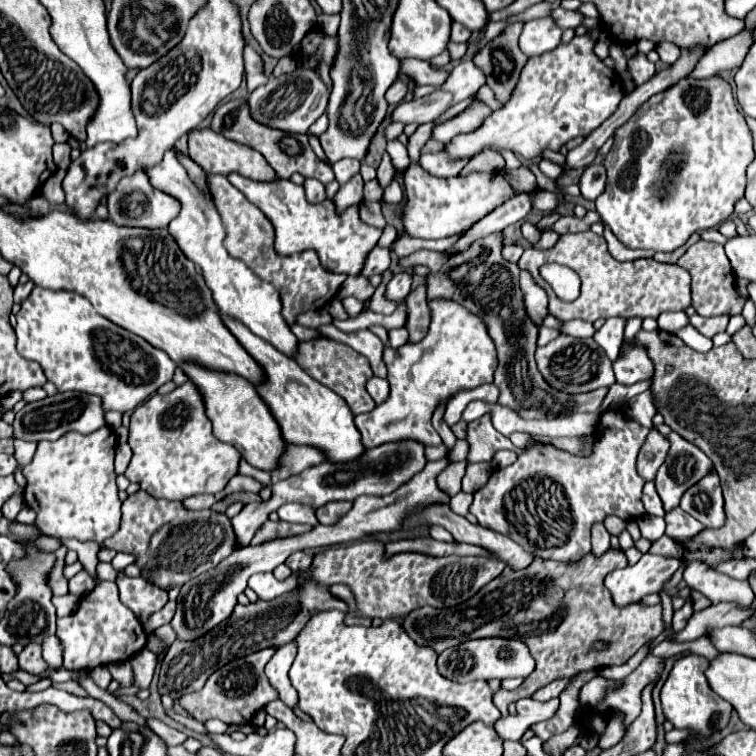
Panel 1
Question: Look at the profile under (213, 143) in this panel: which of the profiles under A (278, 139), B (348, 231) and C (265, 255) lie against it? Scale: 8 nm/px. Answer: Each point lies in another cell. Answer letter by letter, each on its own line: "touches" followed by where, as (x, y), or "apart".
A: touches (248, 147)
B: touches (251, 178)
C: touches (217, 173)

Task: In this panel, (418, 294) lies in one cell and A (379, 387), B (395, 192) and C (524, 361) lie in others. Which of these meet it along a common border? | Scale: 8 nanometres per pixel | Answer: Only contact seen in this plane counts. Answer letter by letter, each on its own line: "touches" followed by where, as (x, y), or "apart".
A: apart
B: apart
C: touches (426, 292)

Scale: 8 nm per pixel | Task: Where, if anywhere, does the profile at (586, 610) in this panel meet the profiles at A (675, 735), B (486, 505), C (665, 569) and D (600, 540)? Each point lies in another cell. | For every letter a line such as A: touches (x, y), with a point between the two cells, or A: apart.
A: apart
B: touches (562, 562)
C: touches (610, 591)
D: touches (601, 555)

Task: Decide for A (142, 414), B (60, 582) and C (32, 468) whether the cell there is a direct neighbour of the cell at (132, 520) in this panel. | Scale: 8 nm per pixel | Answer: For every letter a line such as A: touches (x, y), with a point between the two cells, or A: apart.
A: touches (159, 497)
B: apart
C: touches (119, 525)

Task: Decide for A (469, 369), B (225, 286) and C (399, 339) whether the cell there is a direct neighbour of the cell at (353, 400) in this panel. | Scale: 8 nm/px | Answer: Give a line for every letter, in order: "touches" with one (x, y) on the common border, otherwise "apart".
A: touches (365, 412)
B: touches (296, 349)
C: apart

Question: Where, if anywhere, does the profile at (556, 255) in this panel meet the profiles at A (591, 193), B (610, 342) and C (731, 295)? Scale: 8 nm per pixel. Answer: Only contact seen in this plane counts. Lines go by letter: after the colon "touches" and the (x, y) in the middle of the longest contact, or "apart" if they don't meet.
A: apart
B: touches (616, 316)
C: touches (690, 280)

